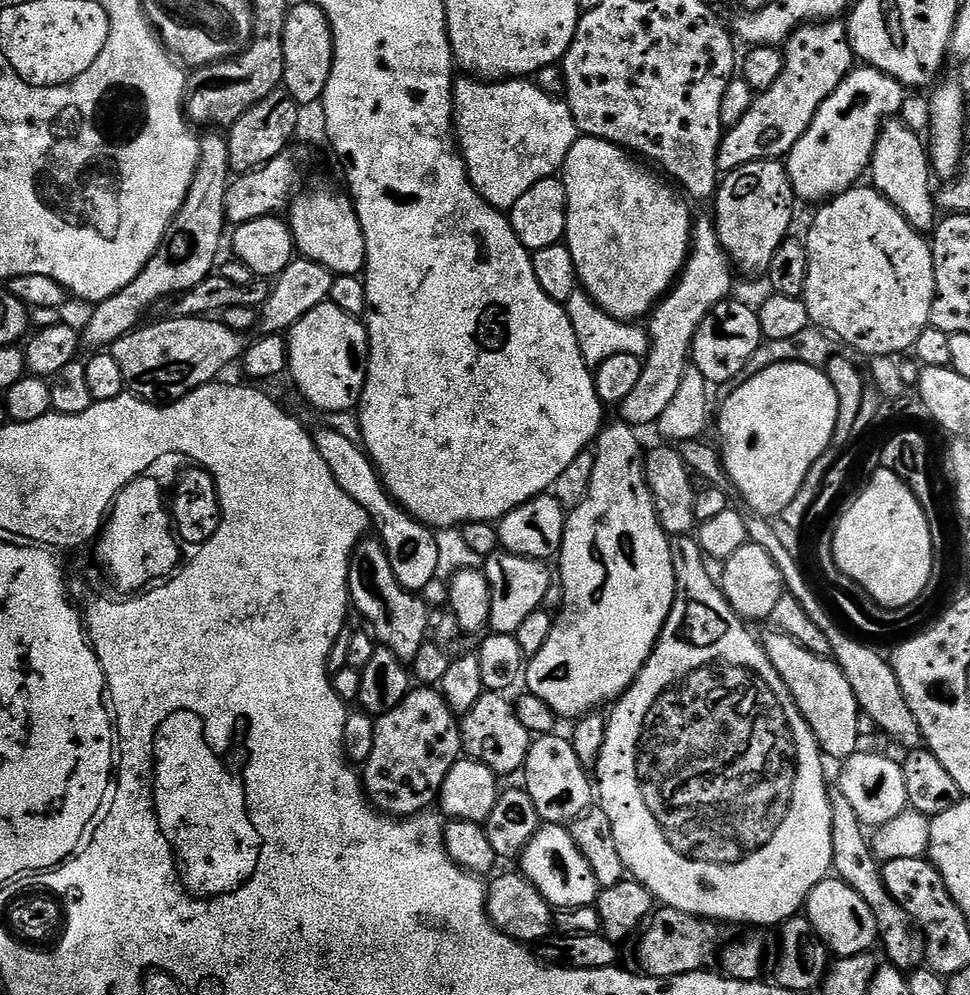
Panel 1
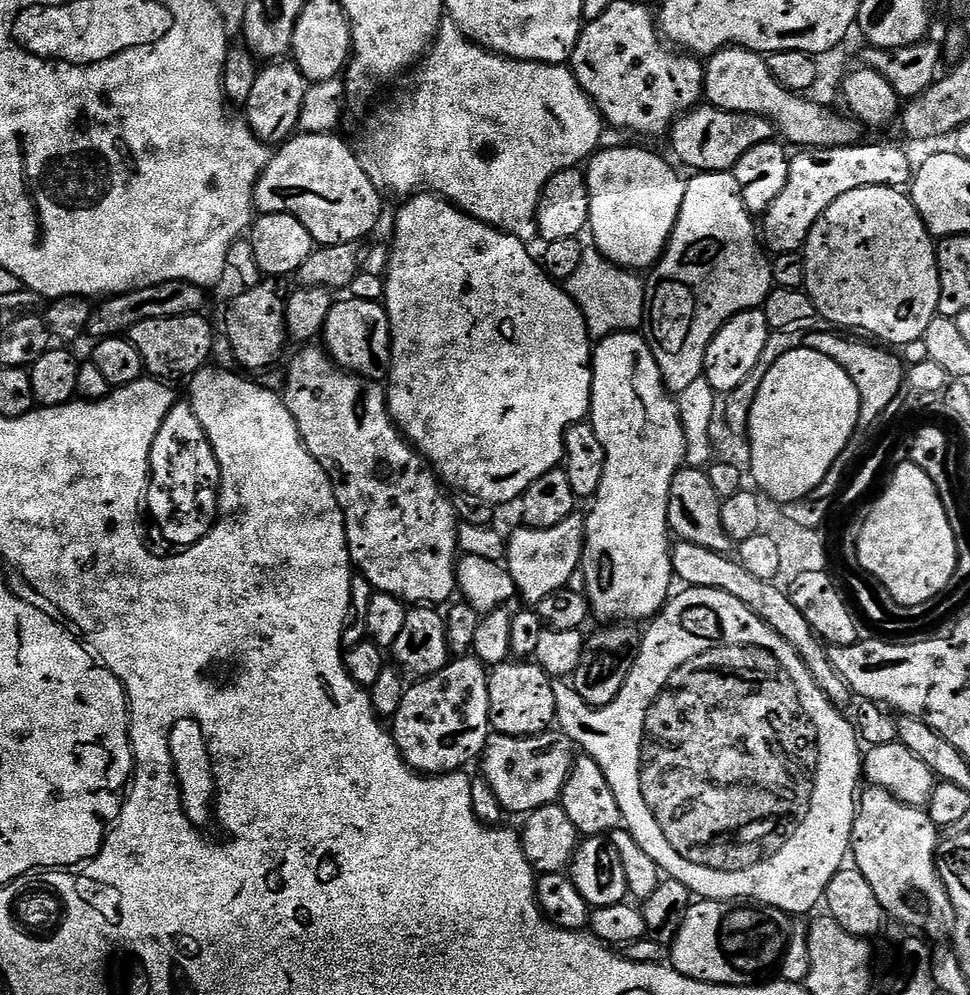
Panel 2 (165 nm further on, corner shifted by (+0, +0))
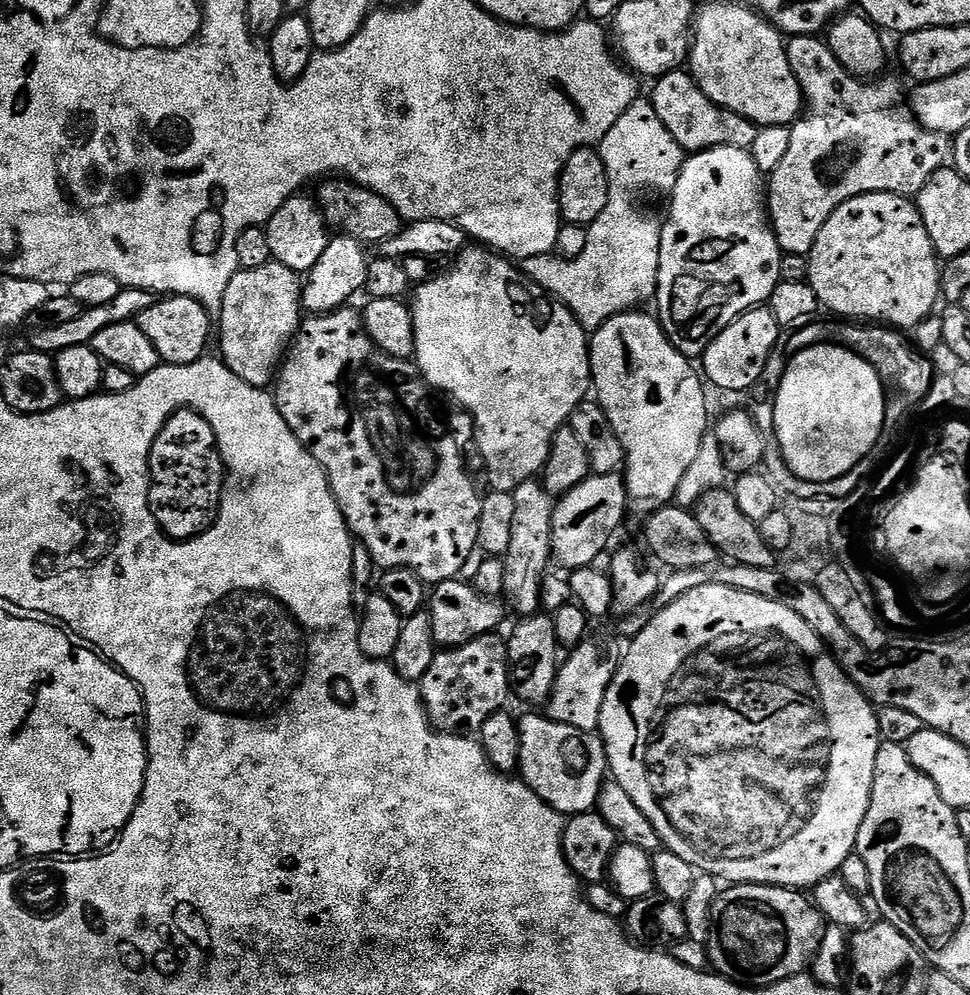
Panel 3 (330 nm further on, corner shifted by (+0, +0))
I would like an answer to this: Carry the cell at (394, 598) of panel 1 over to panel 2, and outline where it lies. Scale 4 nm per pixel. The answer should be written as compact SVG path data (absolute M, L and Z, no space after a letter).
M304 346L299 351L300 353L289 362L288 373L283 373L282 399L298 426L306 450L318 462L318 466L321 473L326 477L327 483L328 480L332 483L332 492L336 495L337 506L340 507L341 517L339 516L339 519L346 530L348 553L355 571L364 576L366 582L375 591L392 594L394 598L404 601L409 606L441 606L440 604L444 603L444 605L447 605L457 595L456 564L458 559L459 527L456 507L447 495L444 497L445 489L442 487L441 481L436 473L432 471L428 461L404 439L404 433L396 427L396 423L392 420L392 415L388 413L388 393L383 383L368 380L365 376L356 376L353 372L345 372L344 369L339 368L332 361L332 357L324 351L323 347Z

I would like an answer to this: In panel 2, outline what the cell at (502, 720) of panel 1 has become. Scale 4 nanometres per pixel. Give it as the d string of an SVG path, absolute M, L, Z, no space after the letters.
M505 662L488 673L490 714L488 722L493 733L501 736L537 736L557 723L554 694L556 684L535 662Z

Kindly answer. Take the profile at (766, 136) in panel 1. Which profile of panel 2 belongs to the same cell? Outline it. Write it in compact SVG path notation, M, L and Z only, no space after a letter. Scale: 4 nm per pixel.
M697 106L684 113L671 129L672 148L676 156L696 172L732 172L736 163L754 146L773 139L774 125L764 116L745 112L727 112L711 106Z

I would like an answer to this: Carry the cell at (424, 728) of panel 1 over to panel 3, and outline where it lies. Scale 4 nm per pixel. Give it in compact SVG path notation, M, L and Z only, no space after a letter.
M496 634L479 636L477 640L472 640L468 644L463 644L460 648L446 648L437 651L434 662L430 662L430 670L426 670L426 674L420 681L418 681L420 701L424 707L424 713L427 716L429 724L431 724L437 732L446 736L475 737L477 733L479 733L480 727L482 727L483 723L496 712L501 711L501 709L505 707L504 703L506 703L507 700L510 700L510 689L508 687L508 645L503 639L499 640L498 637L499 635Z

